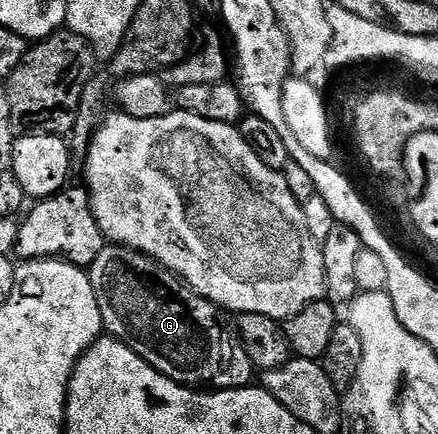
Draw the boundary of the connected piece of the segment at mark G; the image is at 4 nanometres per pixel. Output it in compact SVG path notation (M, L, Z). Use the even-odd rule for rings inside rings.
M112 243L106 244L103 251L99 251L99 255L95 259L95 263L88 266L87 272L91 283L93 284L93 290L95 291L95 299L99 303L101 308L101 323L107 330L108 336L115 337L117 340L122 341L125 346L131 351L135 351L135 355L139 355L148 365L155 367L155 371L159 371L167 379L171 379L175 383L184 385L186 389L194 391L216 391L219 389L248 389L254 384L253 376L255 376L255 370L253 367L252 359L247 355L247 351L241 344L235 343L234 338L221 330L221 321L219 316L219 310L217 306L212 305L206 297L201 297L194 289L190 289L180 277L169 272L169 270L158 264L157 261L152 261L145 253L140 253L134 249L129 249L125 245L115 245Z

